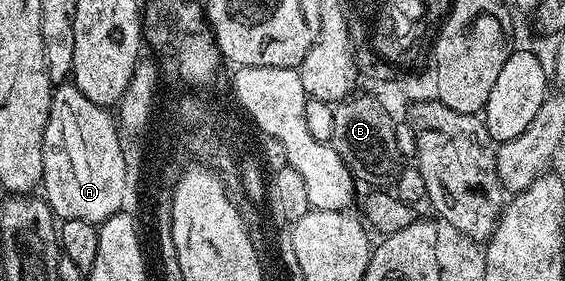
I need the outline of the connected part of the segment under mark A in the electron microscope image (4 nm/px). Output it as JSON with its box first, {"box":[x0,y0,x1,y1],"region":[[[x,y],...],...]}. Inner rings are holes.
{"box":[42,83,127,226],"region":[[[59,83],[51,91],[51,110],[45,123],[42,196],[60,222],[81,219],[100,226],[124,208],[127,157],[119,142],[116,118],[104,106],[85,99],[73,83]]]}

